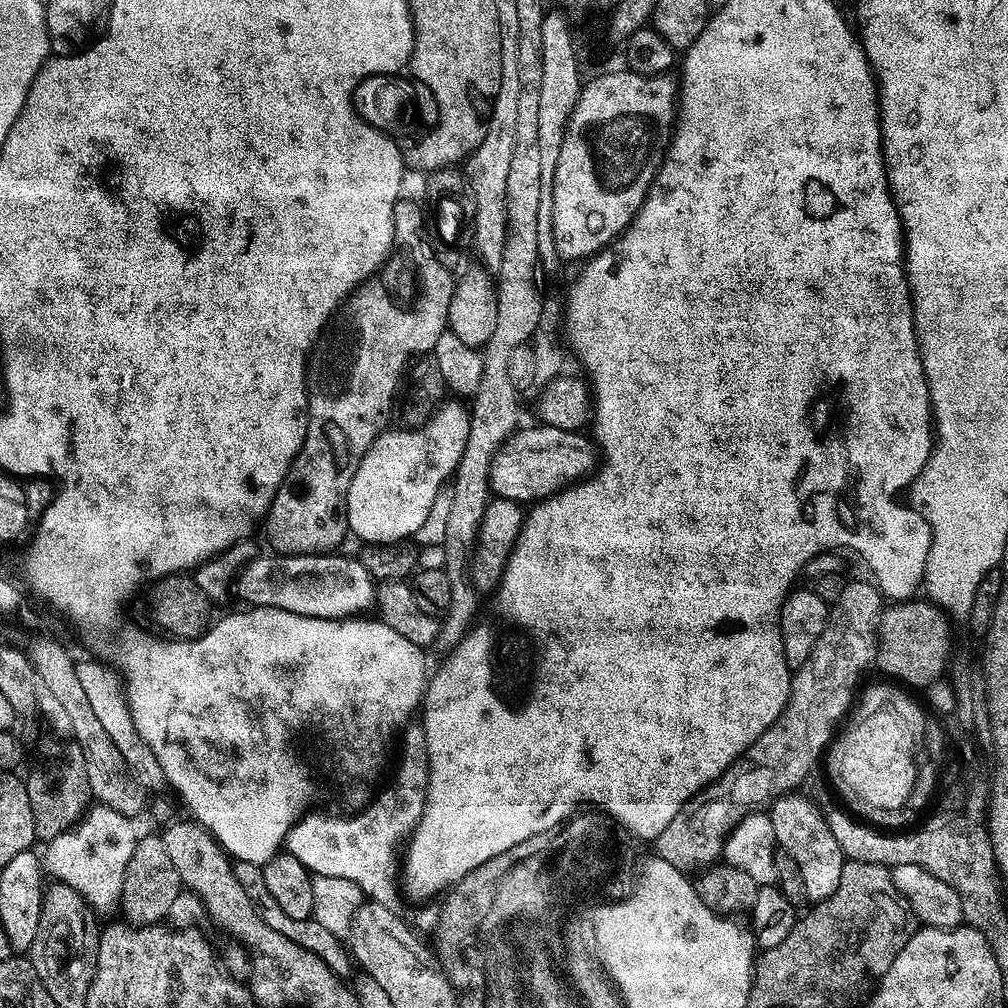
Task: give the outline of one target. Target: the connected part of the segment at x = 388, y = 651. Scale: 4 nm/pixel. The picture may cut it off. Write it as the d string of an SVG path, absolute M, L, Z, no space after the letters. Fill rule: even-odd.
M258 614L262 616L228 616L224 620L224 624L217 623L216 636L213 634L205 634L198 640L181 640L179 638L165 638L160 636L132 636L120 648L120 666L118 672L124 681L124 696L128 700L128 709L130 710L130 718L134 718L134 726L138 730L138 734L142 738L142 742L146 742L146 746L150 746L150 750L154 750L154 758L158 758L158 766L162 766L162 770L166 770L166 778L169 785L188 803L188 808L193 812L195 819L204 827L205 830L215 835L221 848L224 849L235 861L242 860L244 862L254 862L263 866L266 861L277 852L281 851L284 839L289 839L290 833L297 827L298 821L308 812L302 804L302 797L306 794L306 782L300 772L300 752L304 748L307 740L317 740L318 742L326 742L333 746L356 746L362 750L382 750L384 744L392 744L394 738L408 724L408 715L417 715L418 705L424 699L426 691L426 672L424 676L424 656L421 649L414 642L407 640L402 634L398 634L398 630L394 630L391 624L385 624L383 620L373 619L373 624L359 624L356 618L348 618L343 622L336 620L327 620L326 618L318 618L312 616L296 616L287 614Z

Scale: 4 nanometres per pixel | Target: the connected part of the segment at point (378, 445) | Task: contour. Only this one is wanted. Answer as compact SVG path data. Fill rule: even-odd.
M441 403L440 407L428 417L420 428L401 427L400 432L386 430L366 450L358 470L354 474L354 482L350 482L350 490L346 498L348 511L348 527L351 535L357 536L364 544L389 544L395 540L407 541L415 537L416 531L426 519L434 498L440 487L449 483L455 473L458 462L462 458L462 450L466 450L466 434L470 434L470 412L460 404Z

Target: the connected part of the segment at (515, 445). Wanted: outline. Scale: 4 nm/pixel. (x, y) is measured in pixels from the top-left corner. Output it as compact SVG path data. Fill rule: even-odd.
M541 423L535 427L521 427L513 432L490 462L492 491L501 500L545 500L560 489L585 479L597 467L597 449L589 437L588 440L584 437L583 431L558 430Z

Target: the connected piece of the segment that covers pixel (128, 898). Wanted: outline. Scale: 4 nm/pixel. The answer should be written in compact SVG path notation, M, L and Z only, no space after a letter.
M141 835L134 846L134 854L130 854L122 882L119 907L124 908L123 919L133 926L159 925L167 917L170 906L174 906L174 898L178 898L180 891L180 875L174 870L174 862L170 862L170 854L166 854L163 839L159 835Z

